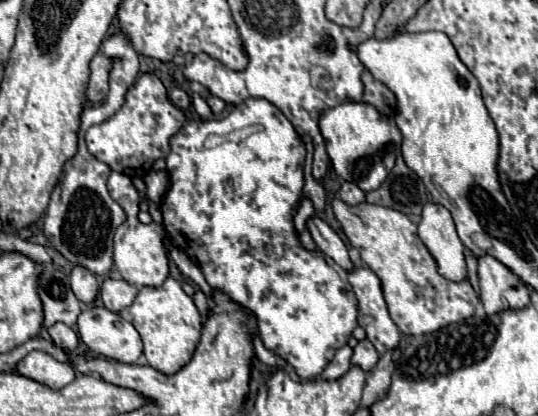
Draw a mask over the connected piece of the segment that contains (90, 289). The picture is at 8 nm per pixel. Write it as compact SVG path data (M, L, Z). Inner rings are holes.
M75 265L69 279L71 279L71 289L73 289L73 293L79 301L91 303L97 297L99 283L97 283L95 275L89 269L85 269L81 265Z

